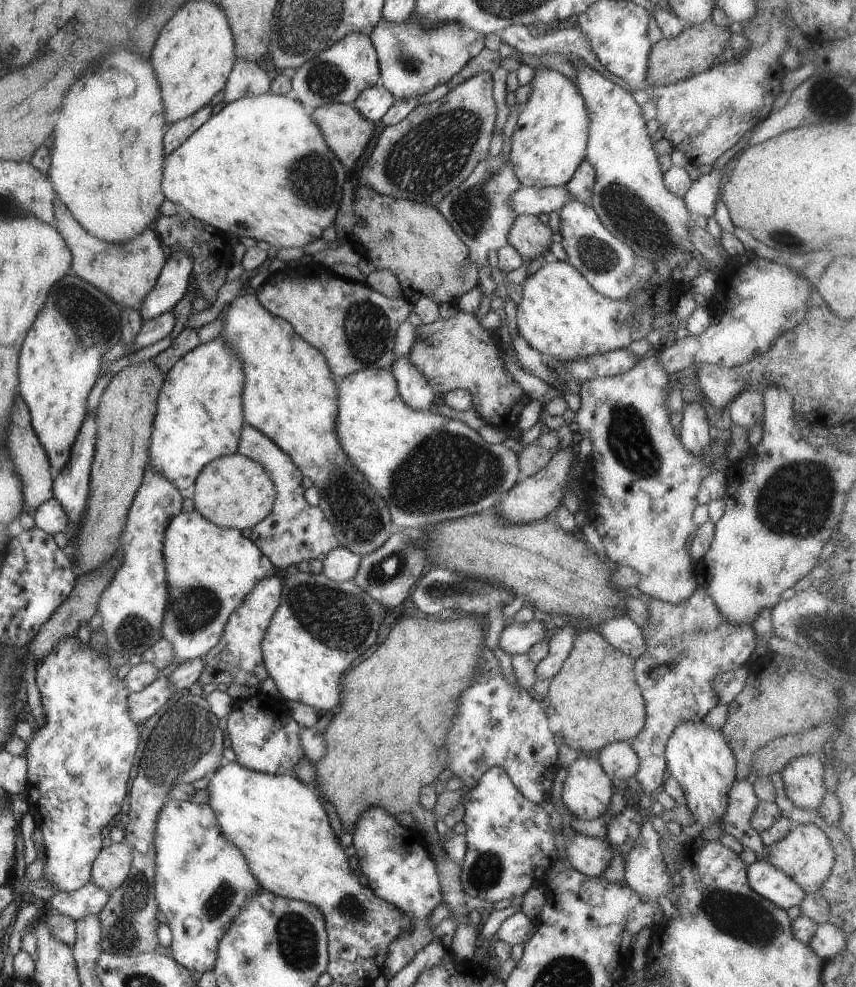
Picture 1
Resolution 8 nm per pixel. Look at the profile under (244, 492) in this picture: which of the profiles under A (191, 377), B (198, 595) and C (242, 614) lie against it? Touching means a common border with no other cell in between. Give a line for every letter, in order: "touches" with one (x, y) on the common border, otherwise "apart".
A: touches (210, 461)
B: touches (214, 523)
C: apart

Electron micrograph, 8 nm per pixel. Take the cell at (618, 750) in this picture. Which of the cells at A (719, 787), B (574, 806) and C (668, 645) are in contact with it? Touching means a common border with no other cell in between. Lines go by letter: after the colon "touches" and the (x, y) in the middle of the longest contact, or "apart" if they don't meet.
A: apart
B: touches (602, 769)
C: touches (636, 756)

